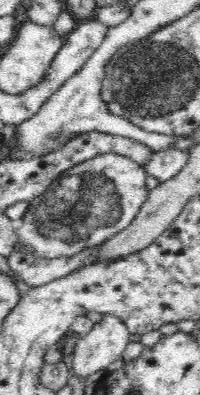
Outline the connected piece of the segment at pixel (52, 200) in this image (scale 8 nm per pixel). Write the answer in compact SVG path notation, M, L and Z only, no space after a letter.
M113 152L92 157L81 164L62 172L41 196L30 201L30 208L16 225L16 245L32 251L38 258L58 258L58 256L76 256L78 252L100 247L114 236L120 235L147 202L150 190L146 188L147 173L143 166Z

